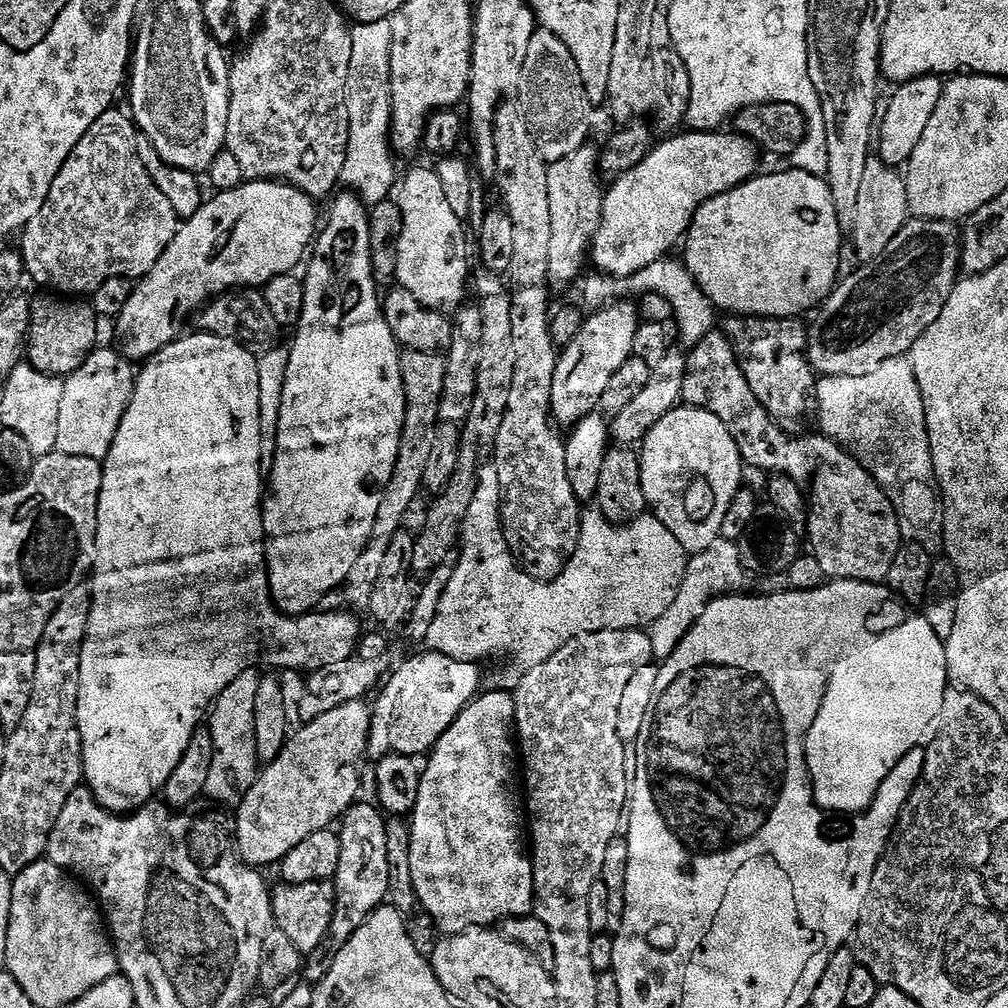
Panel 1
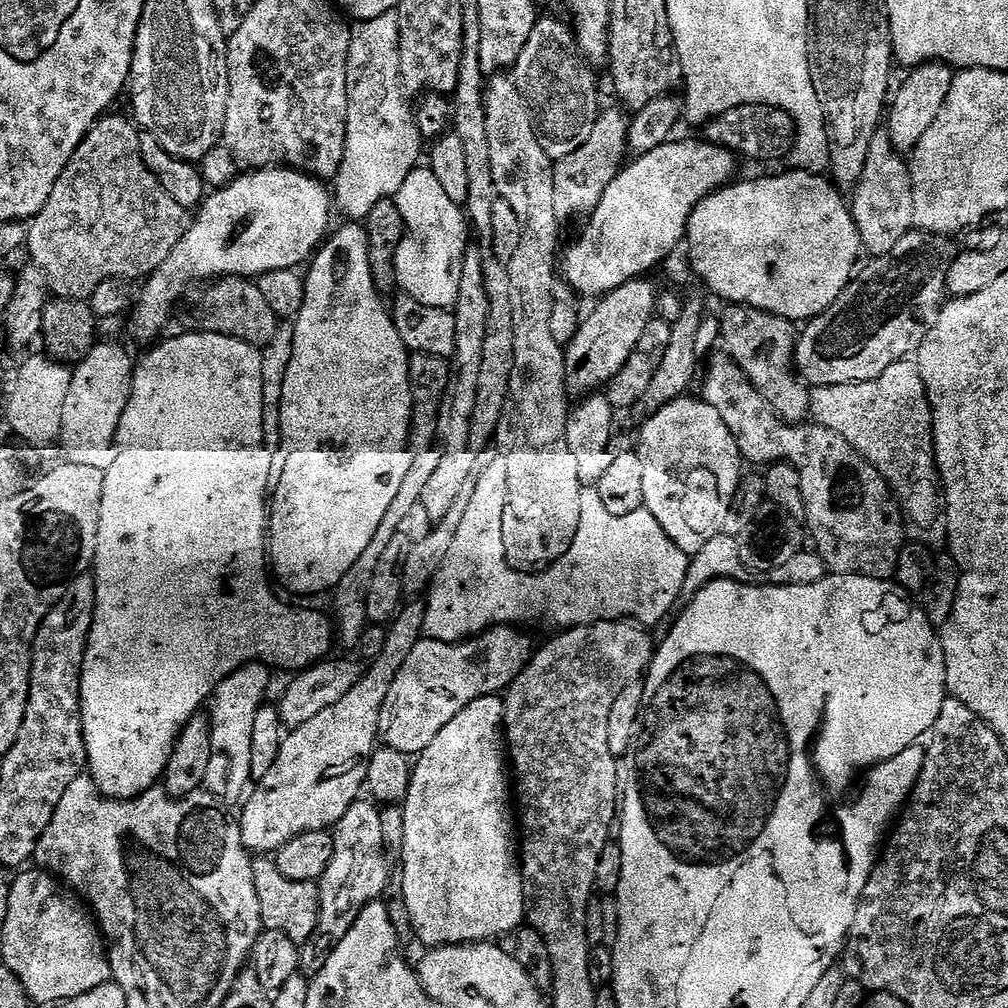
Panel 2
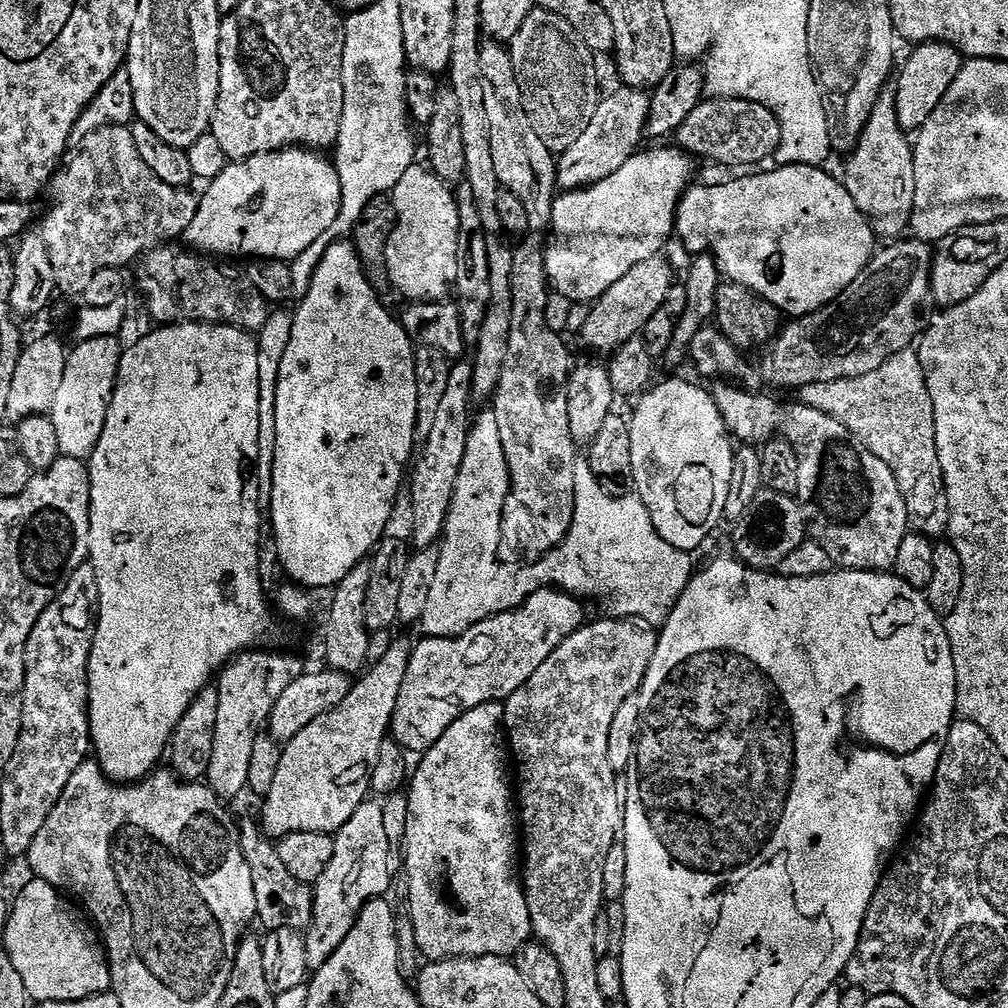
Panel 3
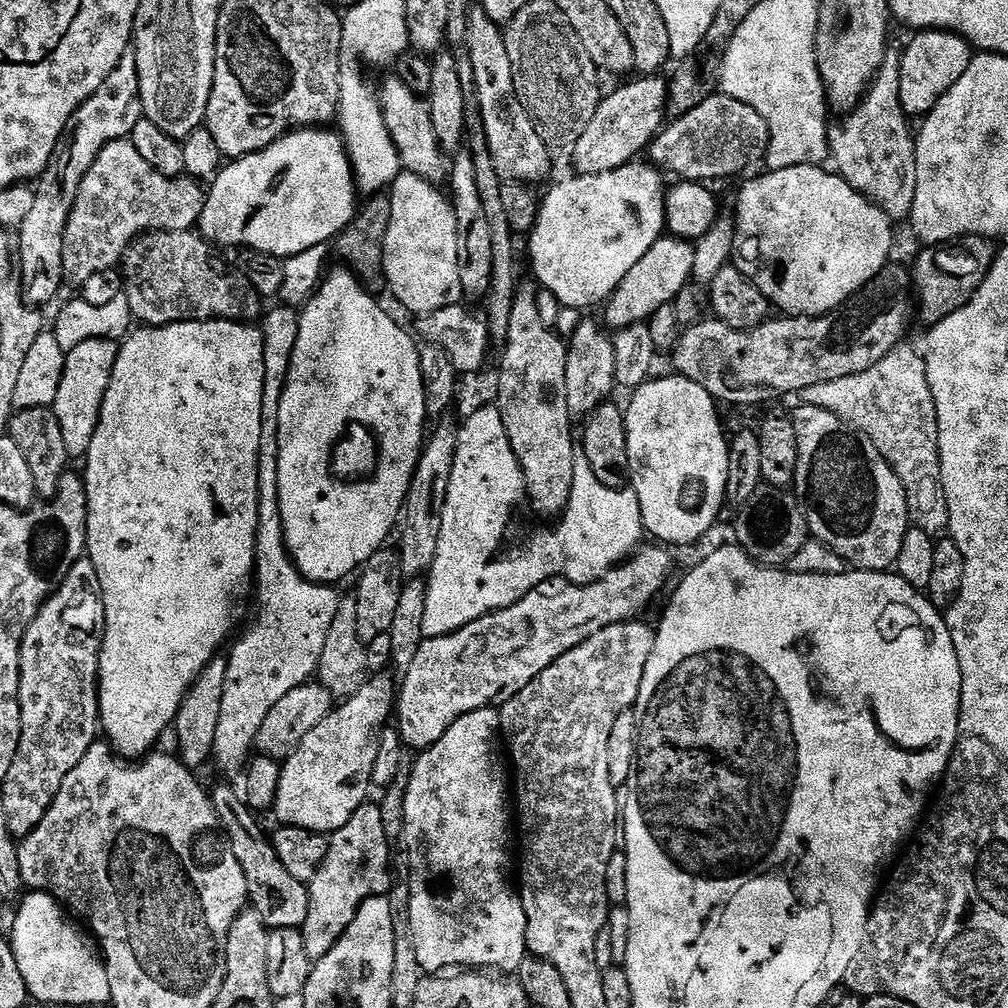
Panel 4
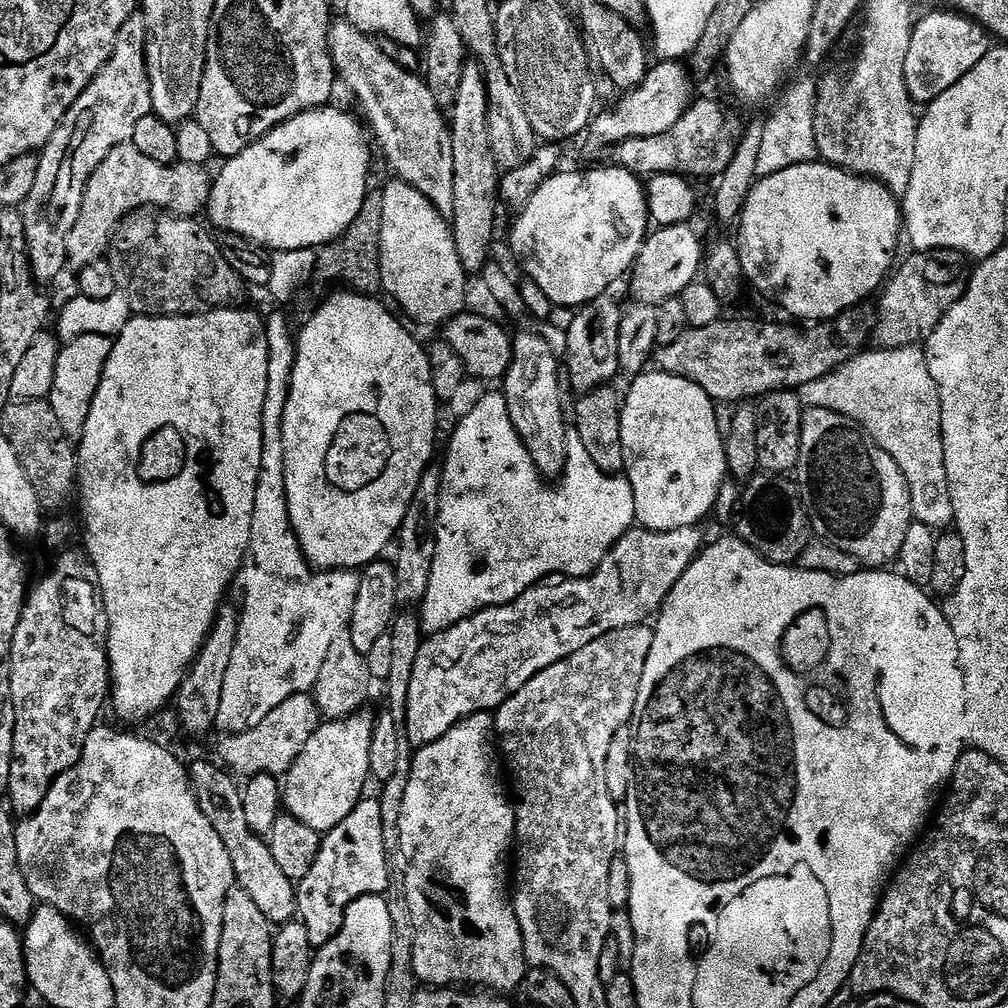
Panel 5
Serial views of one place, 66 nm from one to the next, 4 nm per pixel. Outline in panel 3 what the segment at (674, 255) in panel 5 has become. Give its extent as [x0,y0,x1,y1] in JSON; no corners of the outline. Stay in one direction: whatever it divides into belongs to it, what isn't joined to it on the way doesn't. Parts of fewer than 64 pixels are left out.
[580,255,674,354]

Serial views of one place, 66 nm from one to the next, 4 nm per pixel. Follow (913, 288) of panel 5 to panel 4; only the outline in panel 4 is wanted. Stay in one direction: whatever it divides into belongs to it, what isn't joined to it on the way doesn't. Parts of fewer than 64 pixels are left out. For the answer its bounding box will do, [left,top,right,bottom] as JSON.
[914,236,997,326]

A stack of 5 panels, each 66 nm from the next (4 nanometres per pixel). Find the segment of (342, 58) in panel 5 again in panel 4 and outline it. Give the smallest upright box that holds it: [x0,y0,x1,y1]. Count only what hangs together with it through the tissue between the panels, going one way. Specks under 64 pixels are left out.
[379,74,450,186]

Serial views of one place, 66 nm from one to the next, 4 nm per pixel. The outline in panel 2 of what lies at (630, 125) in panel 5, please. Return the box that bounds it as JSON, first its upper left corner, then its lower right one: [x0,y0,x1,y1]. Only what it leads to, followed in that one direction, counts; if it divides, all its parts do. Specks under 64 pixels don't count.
[554,107,629,213]

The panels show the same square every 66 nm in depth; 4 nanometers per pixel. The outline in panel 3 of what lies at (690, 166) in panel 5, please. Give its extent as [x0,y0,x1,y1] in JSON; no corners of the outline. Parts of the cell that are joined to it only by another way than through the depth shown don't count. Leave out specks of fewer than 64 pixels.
[676,97,782,166]

